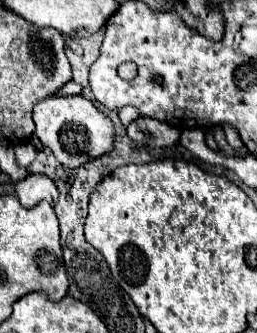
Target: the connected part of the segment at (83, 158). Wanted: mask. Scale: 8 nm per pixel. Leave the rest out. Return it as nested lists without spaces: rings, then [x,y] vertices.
[[[82,95],[74,97],[48,97],[38,101],[34,107],[34,123],[36,123],[36,137],[46,145],[54,157],[64,167],[80,167],[104,153],[112,151],[112,139],[114,139],[114,127],[112,121],[102,115],[92,101],[88,101]]]

